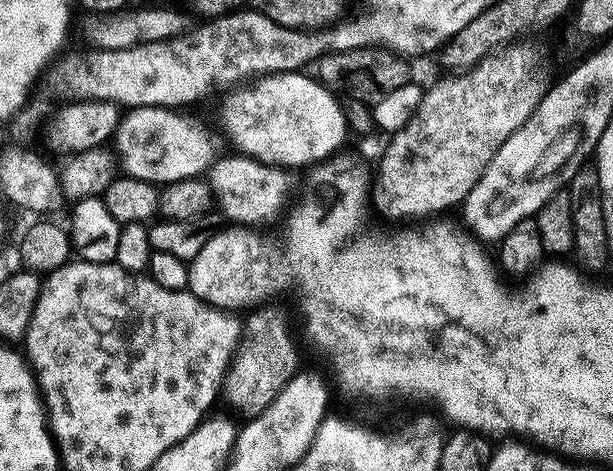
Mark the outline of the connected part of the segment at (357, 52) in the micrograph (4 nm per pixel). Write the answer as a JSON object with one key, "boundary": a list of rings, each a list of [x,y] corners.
{"boundary":[[[353,48],[347,52],[328,52],[324,56],[313,57],[308,72],[335,94],[377,102],[384,94],[392,94],[392,90],[400,90],[400,86],[411,83],[410,68],[406,64],[409,63],[403,57],[382,48]]]}

